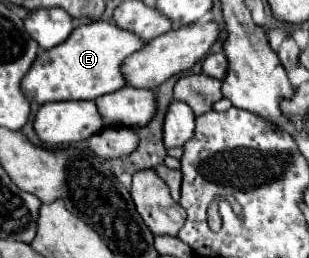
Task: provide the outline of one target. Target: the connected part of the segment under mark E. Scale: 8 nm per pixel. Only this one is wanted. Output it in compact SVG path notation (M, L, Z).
M92 21L88 25L80 25L64 43L38 53L20 87L28 99L40 105L56 101L56 97L86 97L84 101L92 101L104 93L124 87L120 65L142 45L142 39L136 39L136 35L116 27L110 21Z

